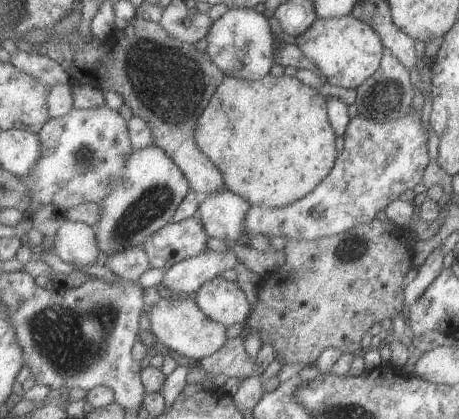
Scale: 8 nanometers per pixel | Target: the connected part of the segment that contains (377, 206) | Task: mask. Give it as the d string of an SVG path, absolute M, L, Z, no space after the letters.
M420 112L408 113L405 117L385 121L364 118L356 115L349 124L348 132L344 138L344 148L337 158L333 171L318 185L308 196L288 206L272 208L268 205L251 206L247 212L244 224L244 234L237 243L250 246L249 241L257 235L265 235L269 238L285 236L287 239L311 241L314 239L331 237L354 227L373 221L379 211L385 209L391 201L395 201L407 189L417 187L424 180L427 166L432 162L429 157L429 135L427 131L431 126L423 129Z

